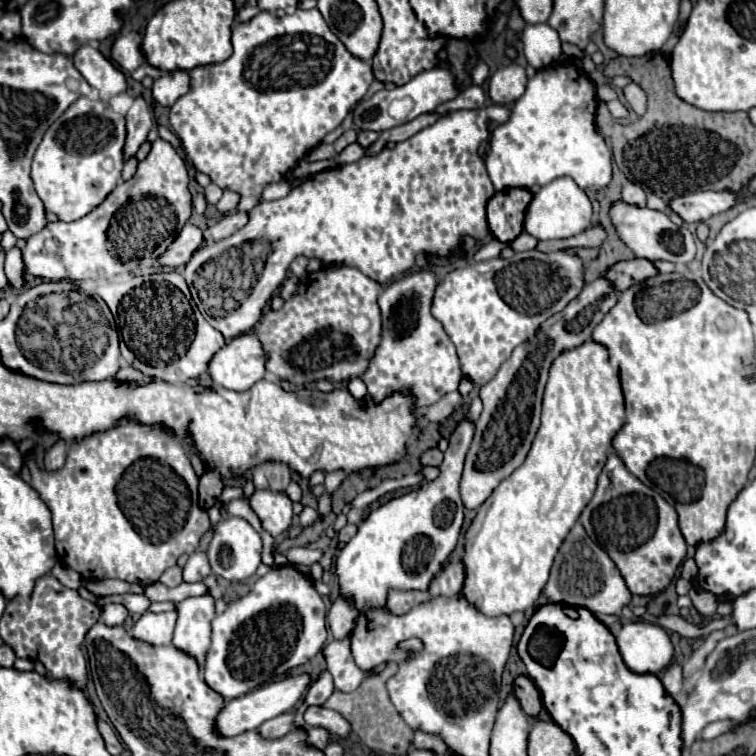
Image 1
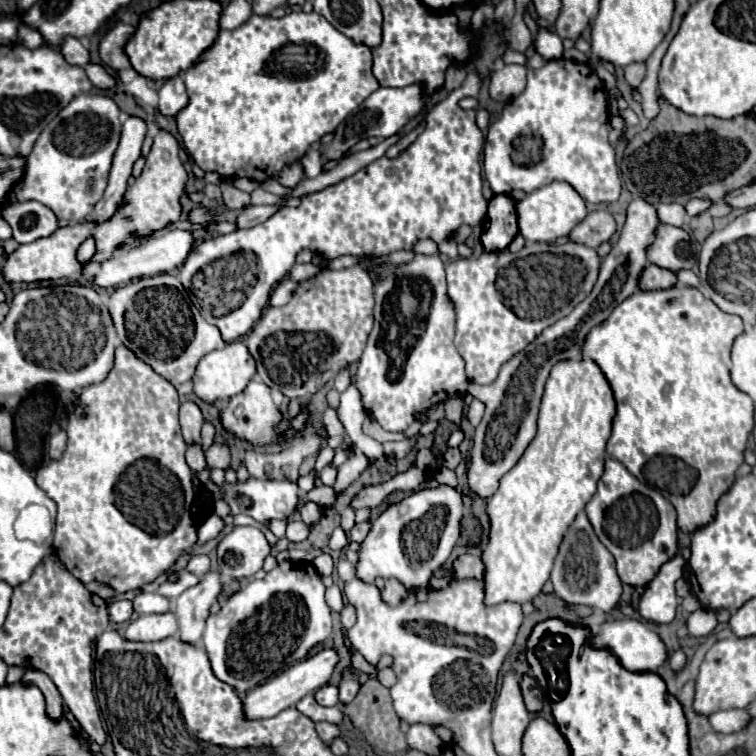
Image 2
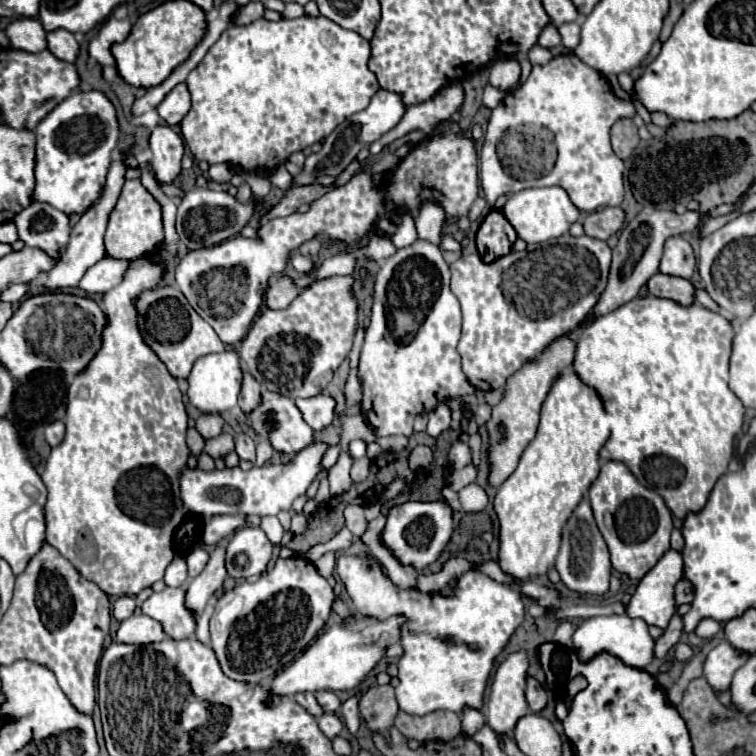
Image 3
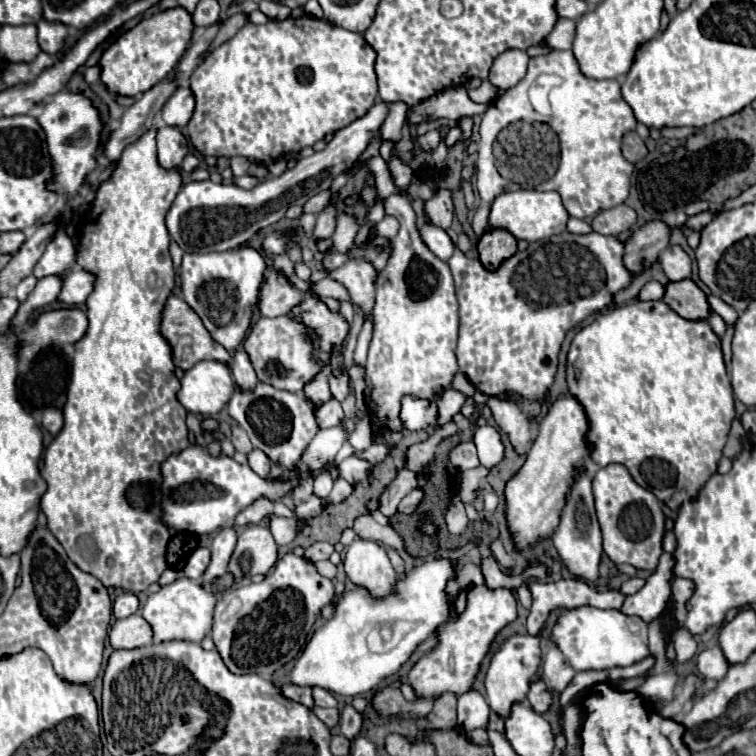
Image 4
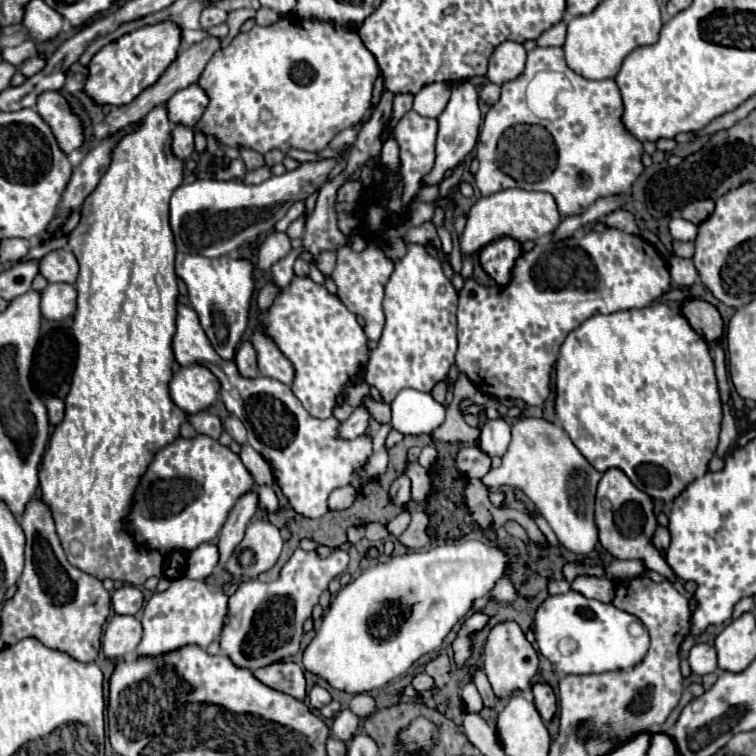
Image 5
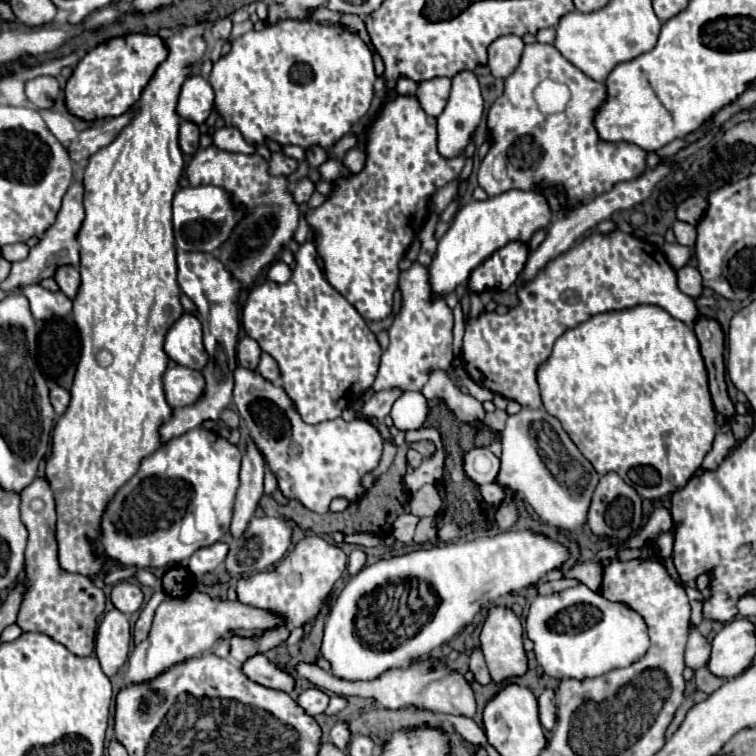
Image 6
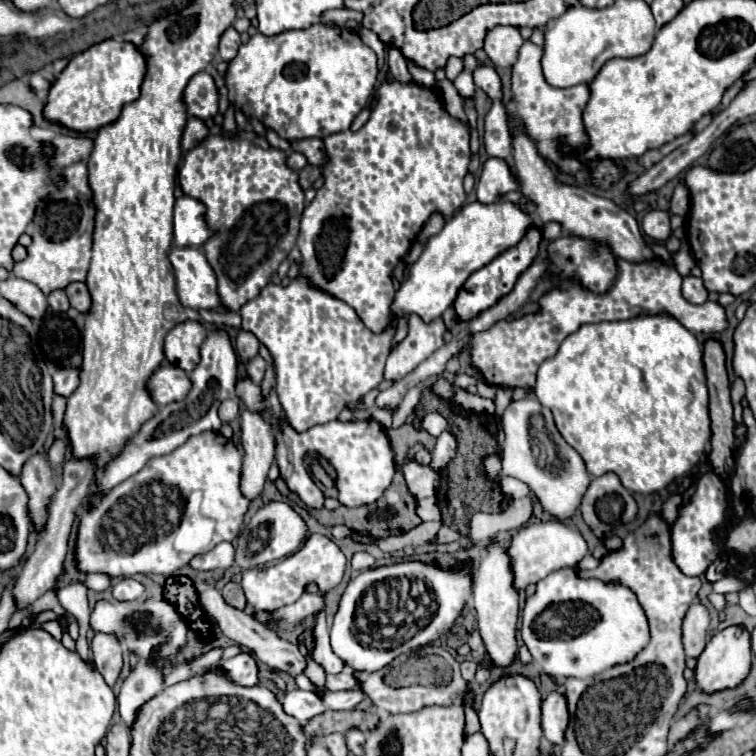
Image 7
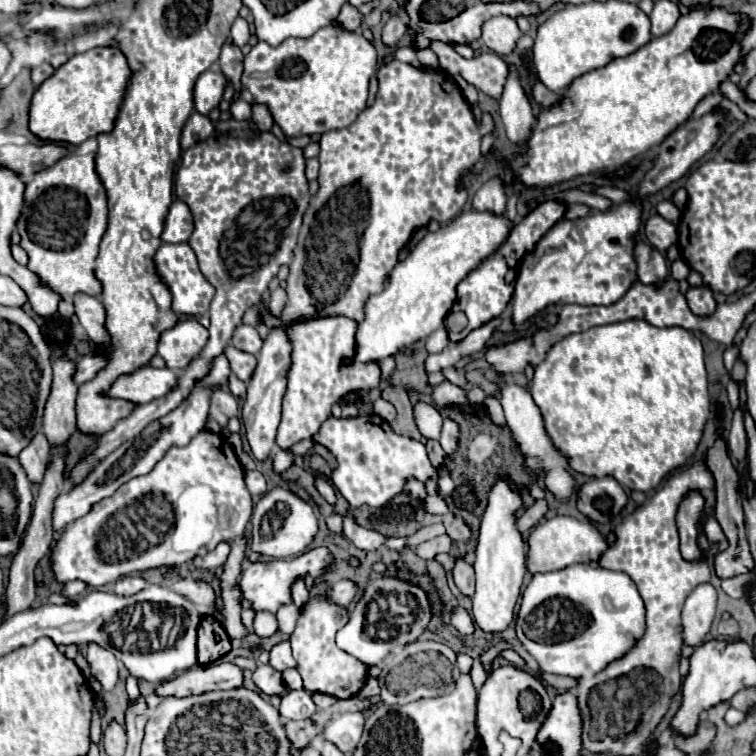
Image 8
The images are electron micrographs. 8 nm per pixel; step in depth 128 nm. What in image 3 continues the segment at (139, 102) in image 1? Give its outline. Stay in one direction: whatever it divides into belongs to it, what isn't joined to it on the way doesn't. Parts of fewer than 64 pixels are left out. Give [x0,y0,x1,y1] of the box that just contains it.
[44,152,128,290]

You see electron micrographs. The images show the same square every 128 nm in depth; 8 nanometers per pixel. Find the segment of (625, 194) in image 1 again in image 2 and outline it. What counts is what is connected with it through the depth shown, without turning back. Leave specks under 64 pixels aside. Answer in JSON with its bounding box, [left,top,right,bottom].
[468,198,660,498]

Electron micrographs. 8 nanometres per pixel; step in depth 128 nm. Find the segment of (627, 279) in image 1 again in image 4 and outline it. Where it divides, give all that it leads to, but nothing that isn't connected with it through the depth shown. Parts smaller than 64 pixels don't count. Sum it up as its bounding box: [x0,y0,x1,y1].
[662,278,710,320]

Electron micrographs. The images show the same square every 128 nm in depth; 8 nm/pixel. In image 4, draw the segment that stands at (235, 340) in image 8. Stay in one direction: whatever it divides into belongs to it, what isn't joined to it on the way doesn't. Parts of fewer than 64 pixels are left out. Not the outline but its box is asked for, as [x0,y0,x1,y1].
[230,346,258,390]

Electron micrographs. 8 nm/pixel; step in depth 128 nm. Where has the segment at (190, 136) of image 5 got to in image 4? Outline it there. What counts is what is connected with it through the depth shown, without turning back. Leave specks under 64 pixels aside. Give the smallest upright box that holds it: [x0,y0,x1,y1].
[156,128,188,170]

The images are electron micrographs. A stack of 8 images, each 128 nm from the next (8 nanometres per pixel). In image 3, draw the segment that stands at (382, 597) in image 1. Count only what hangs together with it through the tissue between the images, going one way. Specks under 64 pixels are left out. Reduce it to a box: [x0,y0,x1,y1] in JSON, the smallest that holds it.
[382,442,472,572]

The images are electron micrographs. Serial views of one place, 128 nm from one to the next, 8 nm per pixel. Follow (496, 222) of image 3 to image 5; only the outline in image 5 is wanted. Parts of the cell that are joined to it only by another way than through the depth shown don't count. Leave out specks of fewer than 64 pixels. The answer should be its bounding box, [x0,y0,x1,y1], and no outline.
[480,236,520,286]

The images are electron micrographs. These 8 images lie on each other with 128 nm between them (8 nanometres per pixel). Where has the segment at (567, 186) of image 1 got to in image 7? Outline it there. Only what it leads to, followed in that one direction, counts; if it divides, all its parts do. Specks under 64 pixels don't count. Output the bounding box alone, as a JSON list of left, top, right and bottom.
[392,200,532,322]

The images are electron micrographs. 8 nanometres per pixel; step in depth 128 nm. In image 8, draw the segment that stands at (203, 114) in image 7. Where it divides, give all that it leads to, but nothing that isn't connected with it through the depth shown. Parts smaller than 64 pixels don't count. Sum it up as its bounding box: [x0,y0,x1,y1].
[194,70,226,114]

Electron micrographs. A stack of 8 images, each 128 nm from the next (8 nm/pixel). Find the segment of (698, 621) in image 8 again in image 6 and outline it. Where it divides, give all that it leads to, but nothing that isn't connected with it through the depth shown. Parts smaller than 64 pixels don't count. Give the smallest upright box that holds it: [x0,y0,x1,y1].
[686,628,710,670]

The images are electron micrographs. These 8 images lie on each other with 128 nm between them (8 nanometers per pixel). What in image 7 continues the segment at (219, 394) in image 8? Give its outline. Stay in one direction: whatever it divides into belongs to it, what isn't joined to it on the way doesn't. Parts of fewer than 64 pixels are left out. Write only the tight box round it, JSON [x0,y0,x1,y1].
[220,400,240,422]

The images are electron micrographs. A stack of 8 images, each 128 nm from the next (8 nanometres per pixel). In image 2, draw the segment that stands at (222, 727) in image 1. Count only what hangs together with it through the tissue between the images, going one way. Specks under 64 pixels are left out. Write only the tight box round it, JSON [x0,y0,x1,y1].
[242,650,338,720]

